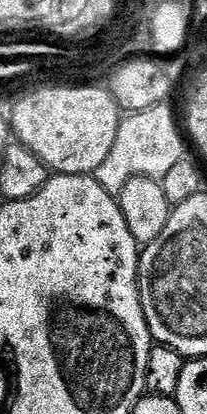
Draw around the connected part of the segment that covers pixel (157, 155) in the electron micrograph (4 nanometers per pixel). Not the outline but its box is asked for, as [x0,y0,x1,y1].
[95,103,187,198]

